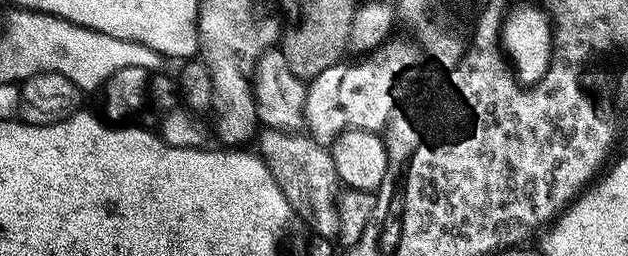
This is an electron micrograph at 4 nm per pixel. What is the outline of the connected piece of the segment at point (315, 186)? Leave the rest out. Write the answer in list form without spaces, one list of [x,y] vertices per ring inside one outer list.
[[[265,129],[258,138],[258,152],[284,192],[295,217],[314,230],[313,233],[317,237],[334,240],[340,230],[337,203],[342,188],[334,155],[329,149],[320,147],[309,136],[302,136],[289,131]]]

